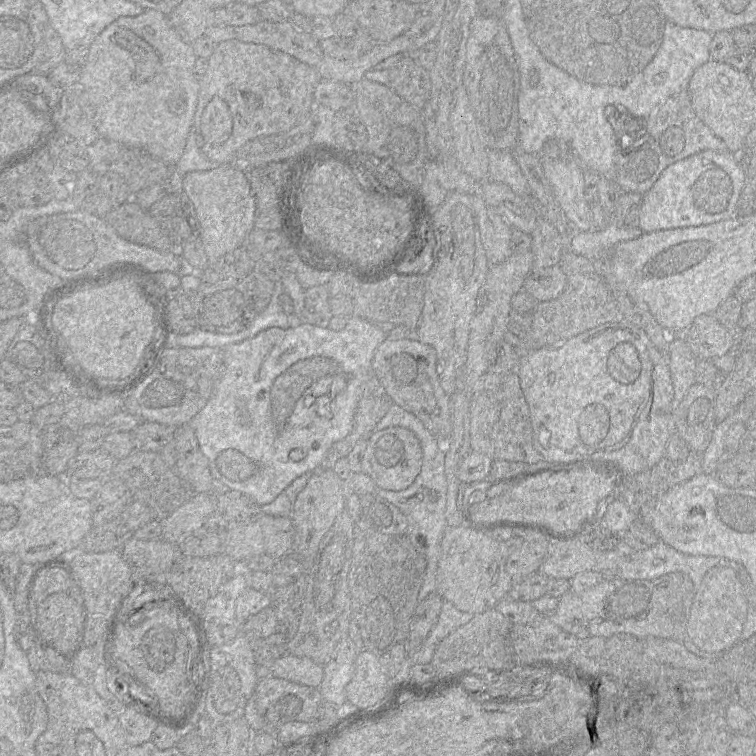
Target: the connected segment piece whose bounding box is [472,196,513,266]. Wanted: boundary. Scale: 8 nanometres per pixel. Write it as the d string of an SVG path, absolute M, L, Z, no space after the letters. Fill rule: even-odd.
M472 196L482 245L490 266L505 262L512 254L512 227L492 211L481 196Z

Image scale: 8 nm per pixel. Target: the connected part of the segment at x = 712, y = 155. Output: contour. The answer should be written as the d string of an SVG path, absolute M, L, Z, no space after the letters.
M705 150L666 167L653 187L643 194L639 228L643 233L702 226L736 216L745 176L738 155Z

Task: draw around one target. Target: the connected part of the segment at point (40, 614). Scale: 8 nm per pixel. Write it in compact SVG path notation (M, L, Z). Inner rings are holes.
M56 592L47 596L38 606L35 624L41 638L49 647L70 652L76 645L82 621L80 600L75 600L66 592Z

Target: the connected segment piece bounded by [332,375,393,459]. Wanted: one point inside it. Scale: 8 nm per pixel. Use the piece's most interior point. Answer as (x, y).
(375, 402)

